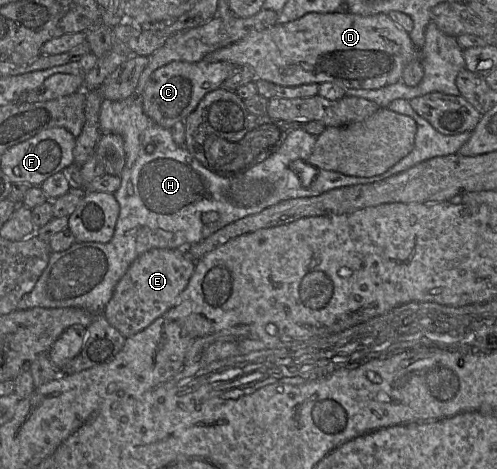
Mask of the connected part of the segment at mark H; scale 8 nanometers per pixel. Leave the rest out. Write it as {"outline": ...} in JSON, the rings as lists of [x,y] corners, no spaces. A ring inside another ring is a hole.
{"outline":[[[134,93],[121,101],[103,99],[99,118],[101,132],[121,135],[124,140],[126,153],[125,167],[120,174],[121,184],[113,194],[120,207],[113,237],[107,243],[75,241],[67,250],[51,252],[47,267],[44,269],[32,291],[20,300],[17,310],[27,310],[36,307],[73,307],[84,309],[91,314],[103,313],[104,307],[112,297],[115,286],[130,265],[136,258],[151,249],[186,248],[191,244],[206,239],[212,233],[236,220],[259,213],[265,208],[284,200],[319,196],[340,187],[381,181],[433,157],[456,154],[471,136],[471,131],[465,131],[456,135],[440,133],[426,119],[412,109],[409,101],[401,98],[392,101],[387,108],[396,113],[411,117],[417,125],[417,132],[412,151],[380,175],[357,177],[332,170],[316,169],[307,164],[307,162],[313,151],[317,136],[302,129],[297,129],[289,132],[280,148],[262,162],[259,162],[238,176],[224,177],[205,168],[185,147],[178,146],[174,142],[170,129],[161,127],[150,119],[144,112],[142,95]],[[209,211],[217,212],[219,219],[212,224],[205,225],[201,217],[205,212]]]}

